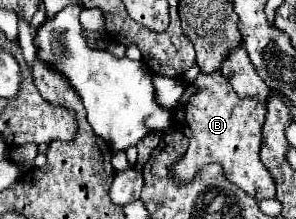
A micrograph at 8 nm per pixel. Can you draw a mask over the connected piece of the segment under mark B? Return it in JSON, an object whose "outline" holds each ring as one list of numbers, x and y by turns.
{"outline":[[215,71,211,75,199,73,197,79,185,87,185,93,181,95,175,111,175,121,181,121,183,117,179,131,183,131,189,139,189,149,181,159,177,159,177,163,173,163,173,179,187,184,197,175,201,165,221,163,225,177,231,183,239,185,247,195,255,199,275,197,277,185,273,183,273,175,265,171,265,165,259,157,265,111,265,103,249,97,241,99,233,91,231,83,221,75,221,71]]}

